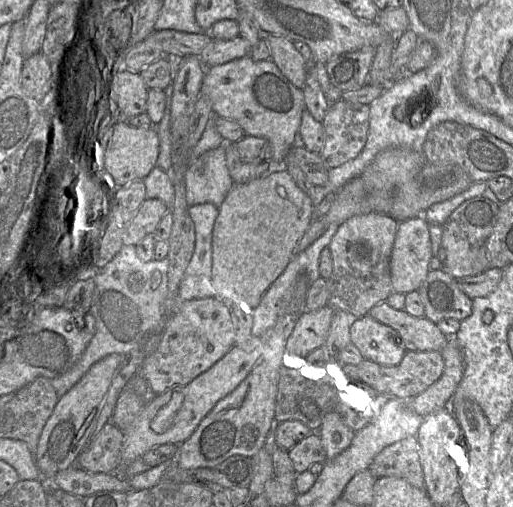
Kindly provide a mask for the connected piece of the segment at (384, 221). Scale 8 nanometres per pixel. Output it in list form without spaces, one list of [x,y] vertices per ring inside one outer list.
[[[357,215],[341,224],[332,237],[328,251],[332,273],[327,280],[327,306],[334,313],[359,319],[391,294],[389,260],[396,223],[387,215]]]

